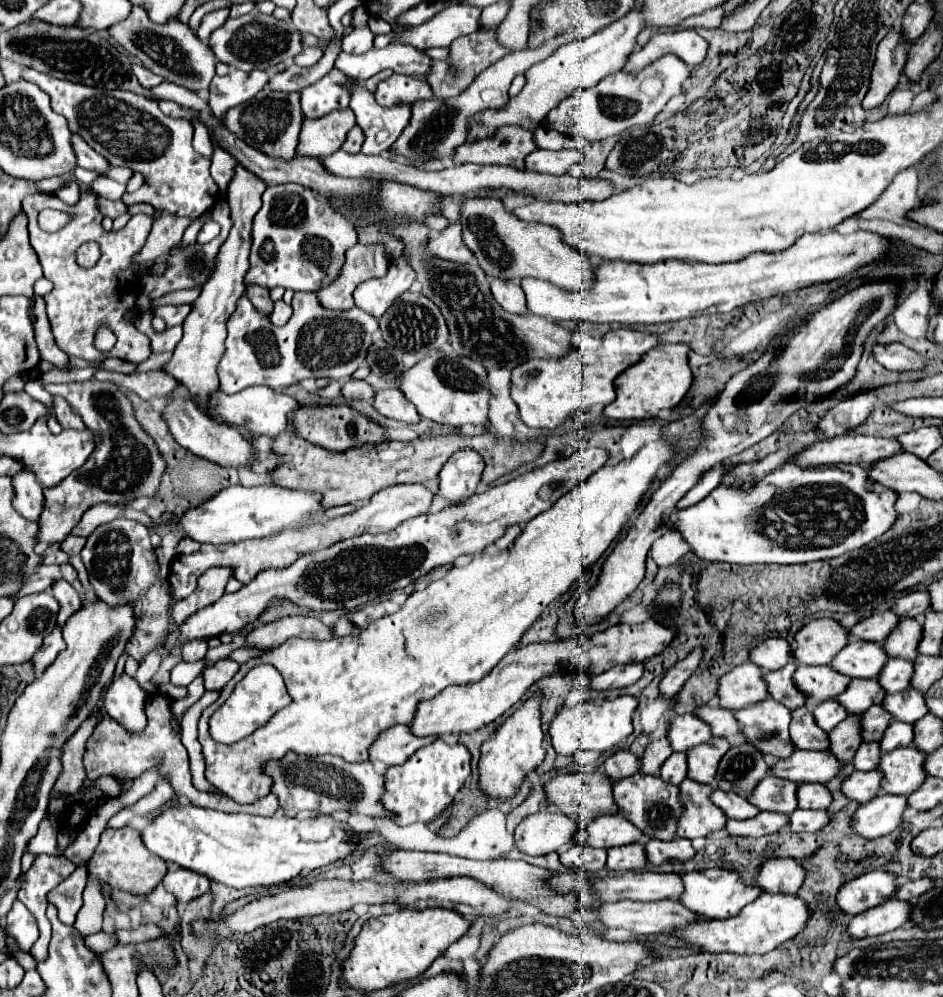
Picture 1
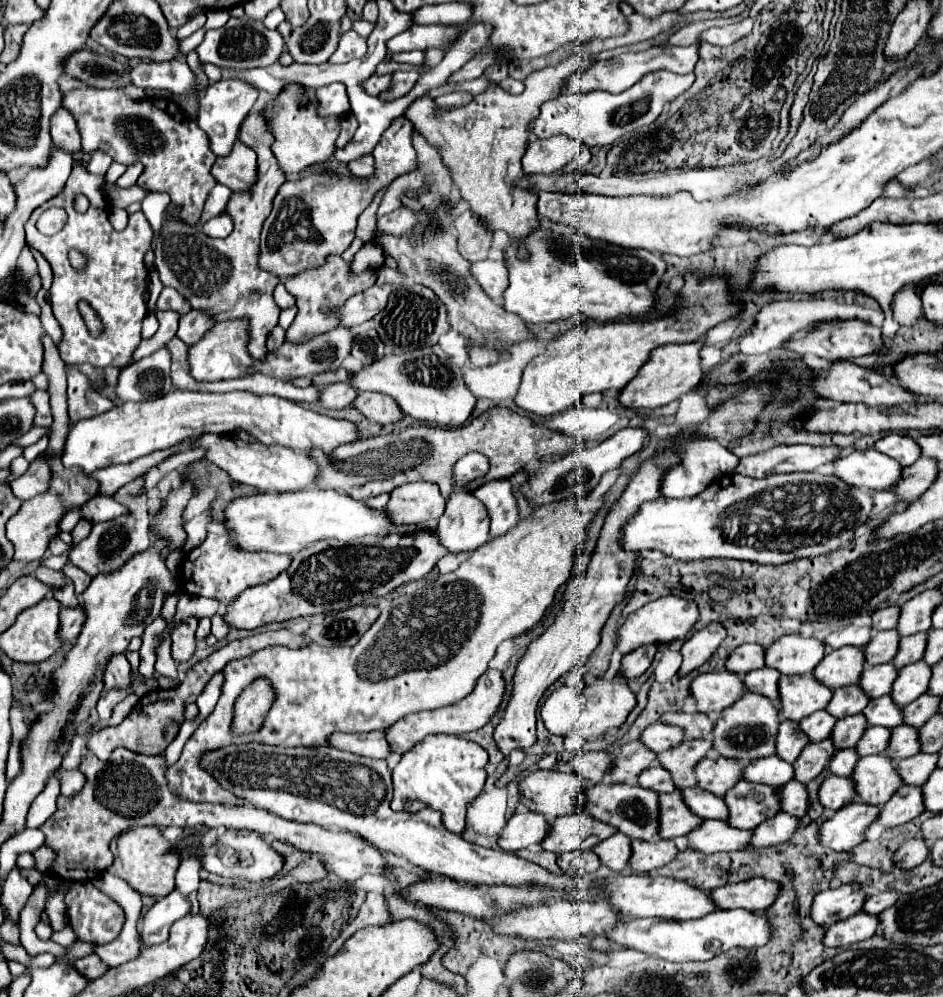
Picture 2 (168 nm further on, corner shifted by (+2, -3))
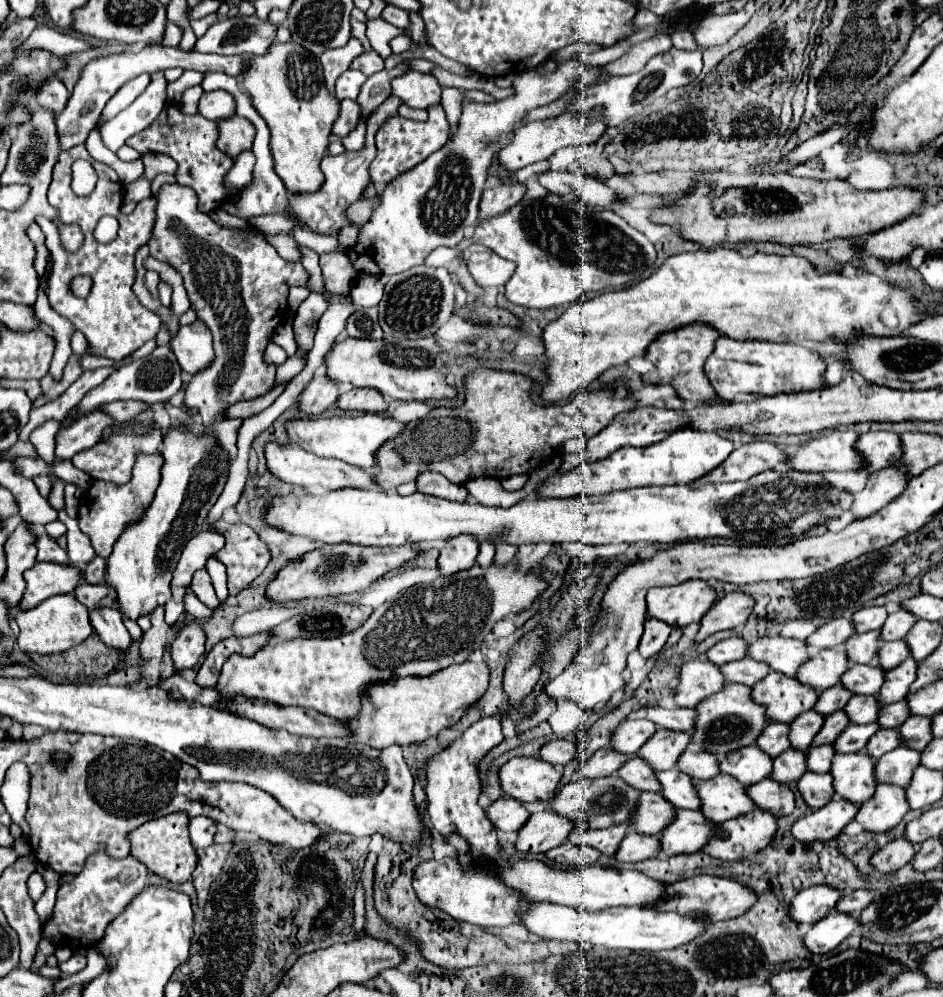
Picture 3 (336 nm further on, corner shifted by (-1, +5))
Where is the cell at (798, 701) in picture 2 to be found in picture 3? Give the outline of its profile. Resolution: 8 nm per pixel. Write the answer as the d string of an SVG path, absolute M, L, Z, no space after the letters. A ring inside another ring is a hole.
M771 670L767 678L753 686L753 700L767 708L767 718L789 724L801 712L807 712L817 704L819 692L795 678Z

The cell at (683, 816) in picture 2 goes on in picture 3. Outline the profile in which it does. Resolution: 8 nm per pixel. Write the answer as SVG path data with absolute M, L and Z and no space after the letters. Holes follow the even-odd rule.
M643 792L637 812L629 826L641 834L661 834L661 828L673 820L673 804L669 804L659 792Z

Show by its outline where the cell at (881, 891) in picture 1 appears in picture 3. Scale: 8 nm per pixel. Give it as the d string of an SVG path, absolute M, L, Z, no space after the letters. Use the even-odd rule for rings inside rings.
M827 884L805 888L793 898L789 916L799 924L815 924L817 920L825 918L831 910L835 910L837 898L841 896L841 890Z

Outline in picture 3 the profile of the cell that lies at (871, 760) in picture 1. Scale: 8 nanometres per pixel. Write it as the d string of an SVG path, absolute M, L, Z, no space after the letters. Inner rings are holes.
M825 744L825 746L817 746L817 748L809 748L807 752L807 770L811 772L829 772L833 756L837 754L837 750L833 748L833 744Z

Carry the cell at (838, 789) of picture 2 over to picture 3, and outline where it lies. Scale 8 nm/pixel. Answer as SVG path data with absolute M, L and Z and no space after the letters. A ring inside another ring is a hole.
M805 772L799 778L797 784L799 792L803 794L803 800L813 808L825 806L833 798L833 776L831 774L815 774L815 772Z

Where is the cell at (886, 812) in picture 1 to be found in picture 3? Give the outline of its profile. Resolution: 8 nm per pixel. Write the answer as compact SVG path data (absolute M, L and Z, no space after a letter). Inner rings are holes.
M837 798L825 804L823 808L807 814L805 818L799 818L793 824L791 832L801 842L815 842L815 840L829 842L843 832L843 828L855 818L857 812L859 812L857 804L845 798Z

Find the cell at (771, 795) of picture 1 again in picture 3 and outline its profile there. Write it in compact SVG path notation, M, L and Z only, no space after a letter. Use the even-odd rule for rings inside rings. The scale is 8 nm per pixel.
M719 774L705 782L695 780L695 788L703 802L701 812L715 824L723 824L733 816L743 816L745 812L753 812L757 808L753 800L745 796L747 786L737 784L737 780L725 774Z

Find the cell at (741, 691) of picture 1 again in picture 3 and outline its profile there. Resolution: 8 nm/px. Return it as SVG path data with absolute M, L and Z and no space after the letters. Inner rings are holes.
M697 658L681 668L675 702L681 708L697 708L701 700L721 692L723 686L725 676L721 676L721 668L707 658Z

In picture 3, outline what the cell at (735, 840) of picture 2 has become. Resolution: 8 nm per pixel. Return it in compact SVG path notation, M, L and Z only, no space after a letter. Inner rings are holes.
M677 810L675 822L663 830L661 850L669 856L699 852L709 836L713 836L713 822L705 820L699 810Z

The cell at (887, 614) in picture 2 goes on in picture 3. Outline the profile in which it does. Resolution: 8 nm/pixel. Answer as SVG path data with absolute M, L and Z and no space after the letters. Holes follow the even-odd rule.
M885 606L863 608L863 610L855 612L855 616L853 616L853 624L855 624L857 632L877 630L877 628L881 628L881 624L885 624L885 620L887 620L887 608Z

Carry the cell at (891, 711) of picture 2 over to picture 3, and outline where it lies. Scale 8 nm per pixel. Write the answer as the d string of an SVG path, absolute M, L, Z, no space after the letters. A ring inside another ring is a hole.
M853 696L845 706L845 712L853 724L869 724L877 722L881 704L877 704L877 696Z

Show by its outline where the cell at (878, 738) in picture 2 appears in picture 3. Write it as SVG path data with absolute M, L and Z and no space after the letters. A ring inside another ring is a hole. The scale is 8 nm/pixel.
M849 724L843 734L835 740L835 748L841 754L849 754L849 752L863 752L865 744L869 742L871 736L875 736L879 730L879 724L865 724L865 726L855 726Z

